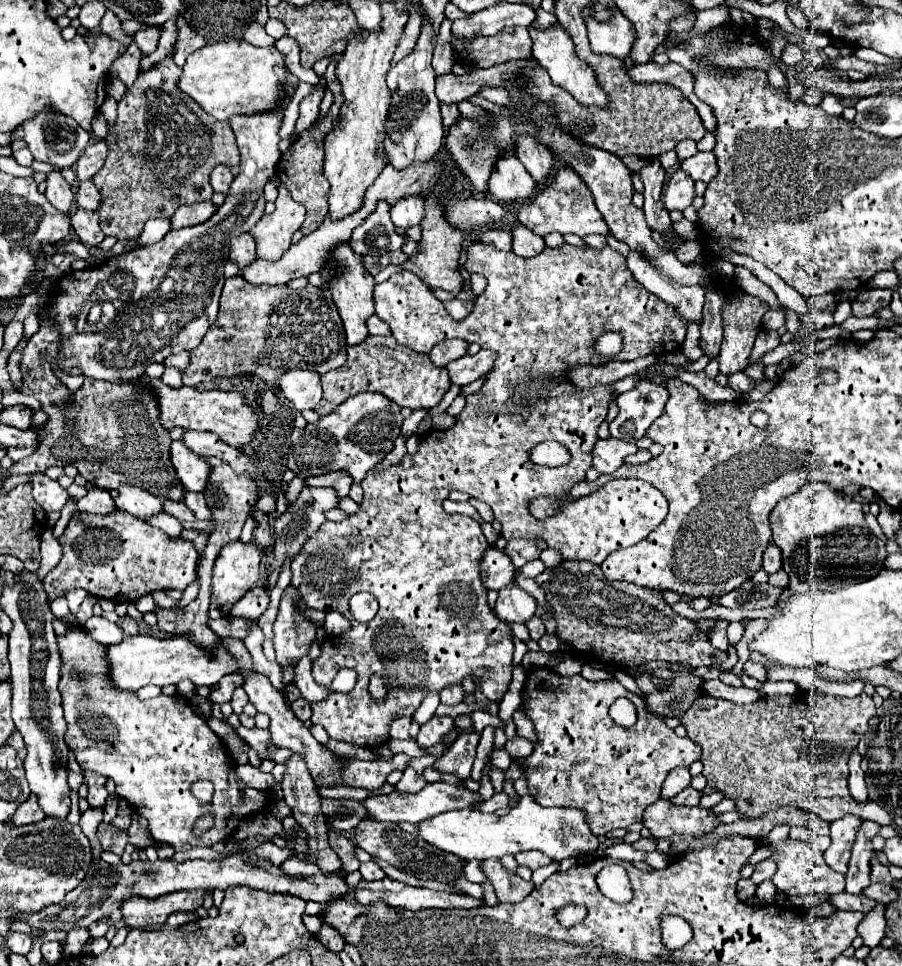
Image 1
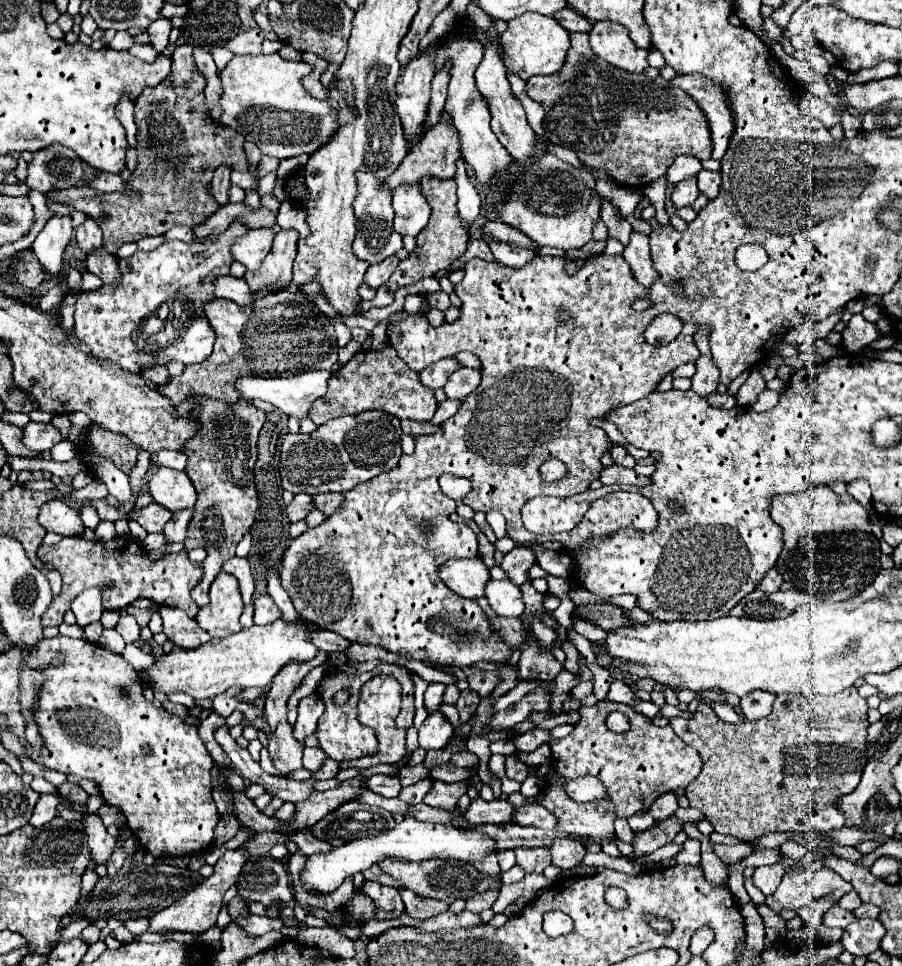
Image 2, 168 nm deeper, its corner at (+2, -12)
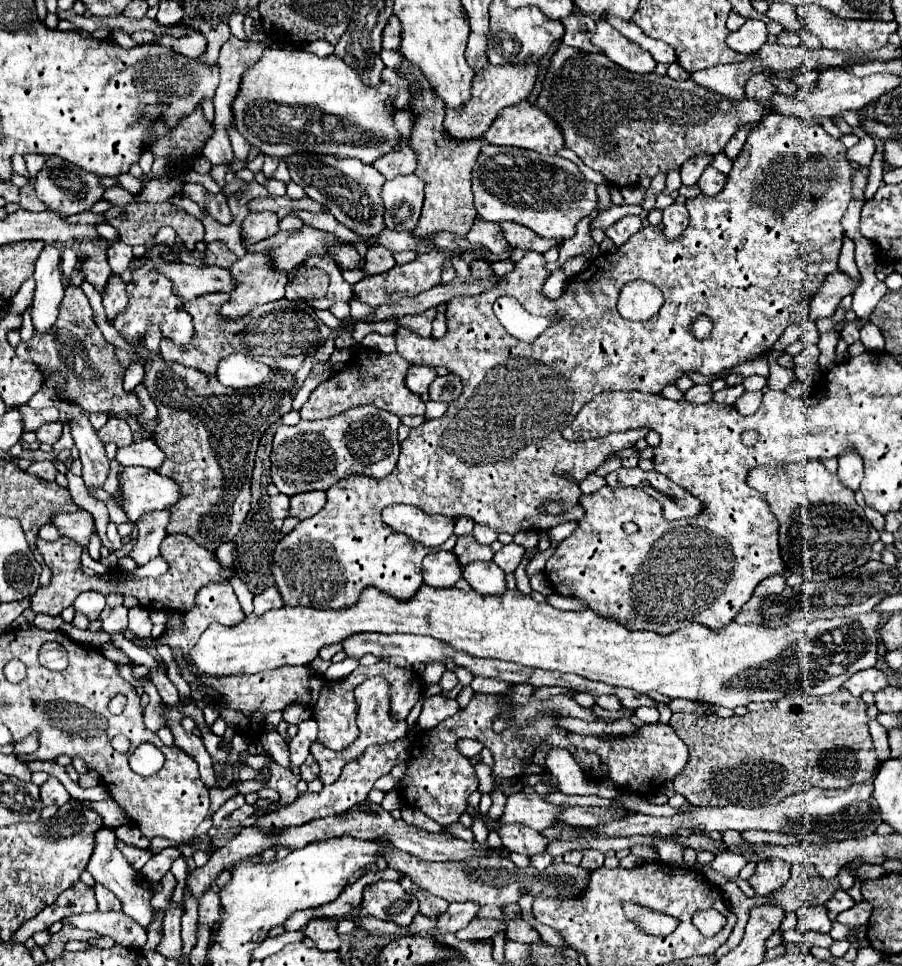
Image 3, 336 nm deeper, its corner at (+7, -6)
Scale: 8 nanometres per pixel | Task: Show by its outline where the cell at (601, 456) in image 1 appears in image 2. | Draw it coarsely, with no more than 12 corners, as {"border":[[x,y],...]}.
{"border":[[619,464],[605,466],[603,484],[645,486],[649,478]]}

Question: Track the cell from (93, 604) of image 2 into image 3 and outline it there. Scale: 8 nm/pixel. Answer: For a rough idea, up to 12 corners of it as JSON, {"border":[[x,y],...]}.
{"border":[[82,592],[74,608],[96,620],[106,598],[100,592]]}

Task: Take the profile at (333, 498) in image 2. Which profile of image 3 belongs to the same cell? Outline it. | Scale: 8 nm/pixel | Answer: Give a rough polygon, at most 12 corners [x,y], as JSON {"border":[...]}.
{"border":[[326,492],[290,498],[288,516],[306,520],[326,504]]}

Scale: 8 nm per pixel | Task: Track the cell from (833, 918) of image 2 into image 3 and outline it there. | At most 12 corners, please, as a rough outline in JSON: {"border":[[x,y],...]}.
{"border":[[824,906],[798,910],[796,930],[828,934],[832,922]]}

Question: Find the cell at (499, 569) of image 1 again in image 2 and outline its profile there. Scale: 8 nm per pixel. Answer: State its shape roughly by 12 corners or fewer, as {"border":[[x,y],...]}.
{"border":[[481,558],[449,560],[441,580],[459,596],[479,600],[491,580]]}

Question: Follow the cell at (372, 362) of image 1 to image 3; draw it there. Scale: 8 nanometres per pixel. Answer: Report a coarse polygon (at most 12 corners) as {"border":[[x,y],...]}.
{"border":[[370,348],[320,384],[302,420],[374,404],[396,416],[424,414],[404,384],[410,364]]}

